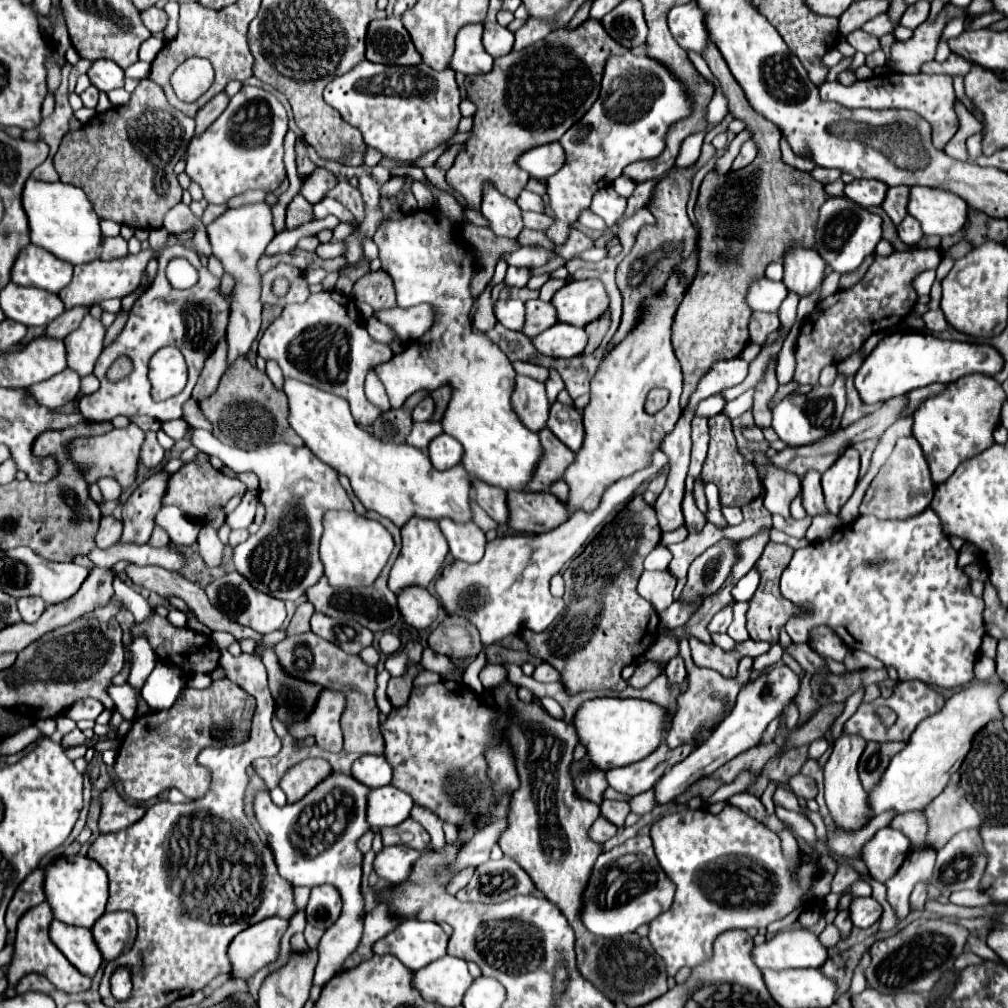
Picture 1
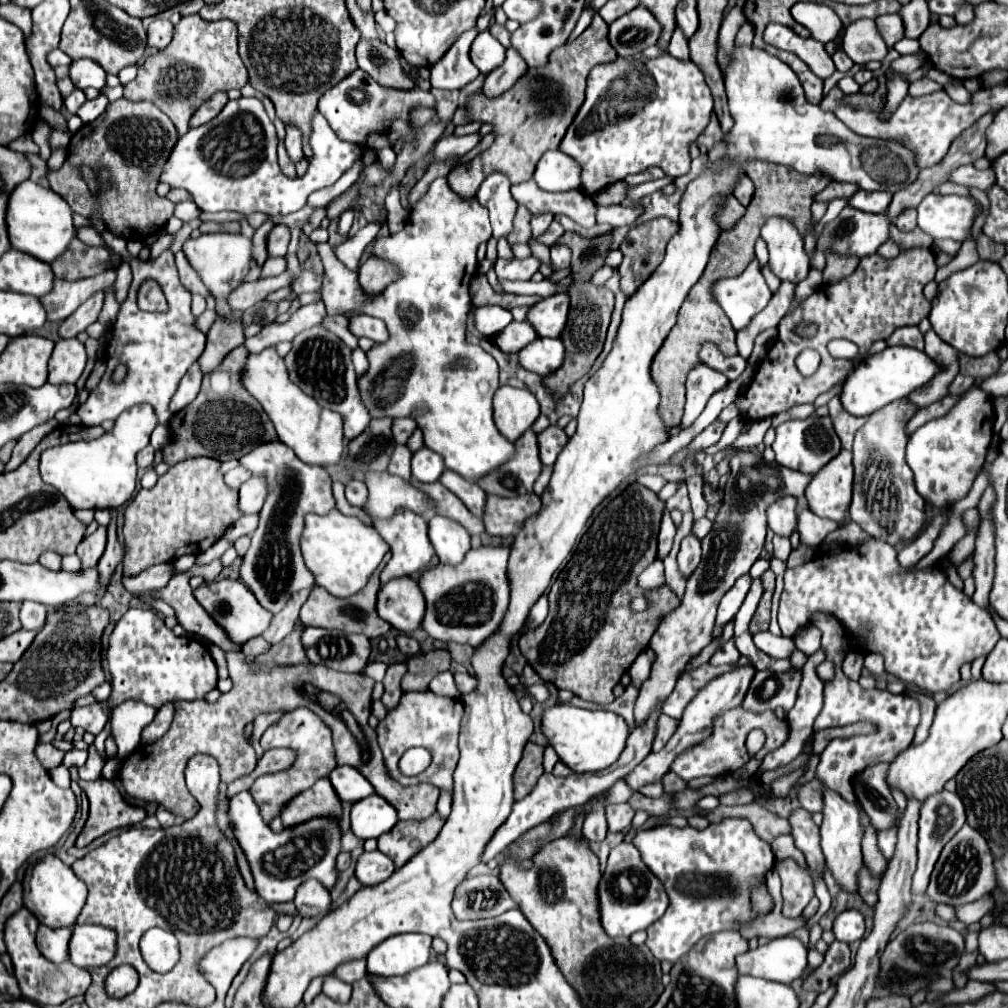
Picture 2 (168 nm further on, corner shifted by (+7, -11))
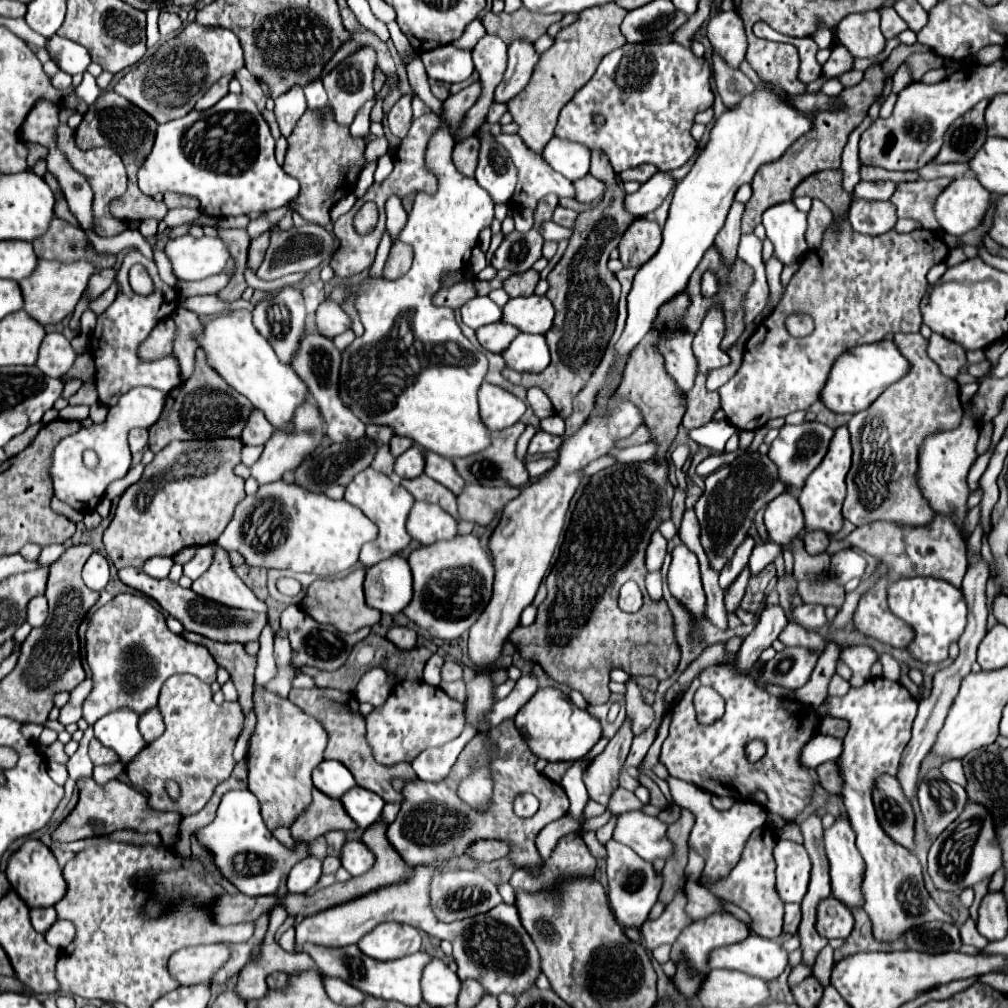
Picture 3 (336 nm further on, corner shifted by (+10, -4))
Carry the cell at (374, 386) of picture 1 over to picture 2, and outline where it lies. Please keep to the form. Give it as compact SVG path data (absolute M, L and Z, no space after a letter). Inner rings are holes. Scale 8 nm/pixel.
M357 346L357 348L353 348L353 352L351 352L351 362L353 362L353 366L355 366L355 372L357 374L363 374L365 372L365 368L367 368L367 362L365 362L365 352Z

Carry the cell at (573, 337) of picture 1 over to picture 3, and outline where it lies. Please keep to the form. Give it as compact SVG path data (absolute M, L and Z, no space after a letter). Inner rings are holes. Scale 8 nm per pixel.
M520 333L506 353L502 353L508 369L514 371L528 371L528 373L542 373L550 363L550 349L546 347L544 335L530 335Z

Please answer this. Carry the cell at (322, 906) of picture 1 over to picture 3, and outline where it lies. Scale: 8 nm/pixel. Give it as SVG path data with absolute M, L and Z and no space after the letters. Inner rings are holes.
M308 857L300 861L288 875L288 891L290 893L306 893L312 889L322 875L322 863L316 857Z

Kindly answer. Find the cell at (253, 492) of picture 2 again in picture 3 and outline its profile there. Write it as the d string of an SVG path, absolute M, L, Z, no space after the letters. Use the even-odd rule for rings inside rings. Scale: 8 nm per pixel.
M314 401L298 407L292 421L296 425L296 431L292 435L288 435L288 433L276 429L276 435L270 439L270 443L266 443L260 459L250 467L250 477L254 477L258 481L258 485L268 485L272 481L280 481L288 471L294 471L298 467L298 463L320 445L320 441L324 437L324 419Z

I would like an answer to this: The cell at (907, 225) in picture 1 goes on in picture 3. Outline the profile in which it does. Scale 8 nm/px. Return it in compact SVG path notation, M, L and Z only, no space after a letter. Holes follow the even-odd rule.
M934 179L934 181L912 181L912 183L898 183L890 203L896 207L900 219L914 219L922 223L924 229L938 231L940 225L934 217L932 203L938 197L938 191L946 187L950 179Z

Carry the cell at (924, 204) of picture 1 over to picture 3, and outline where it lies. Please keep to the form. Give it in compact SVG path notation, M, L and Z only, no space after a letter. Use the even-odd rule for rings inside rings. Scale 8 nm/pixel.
M974 177L954 179L934 201L934 213L940 227L956 237L976 229L990 207L990 191Z

